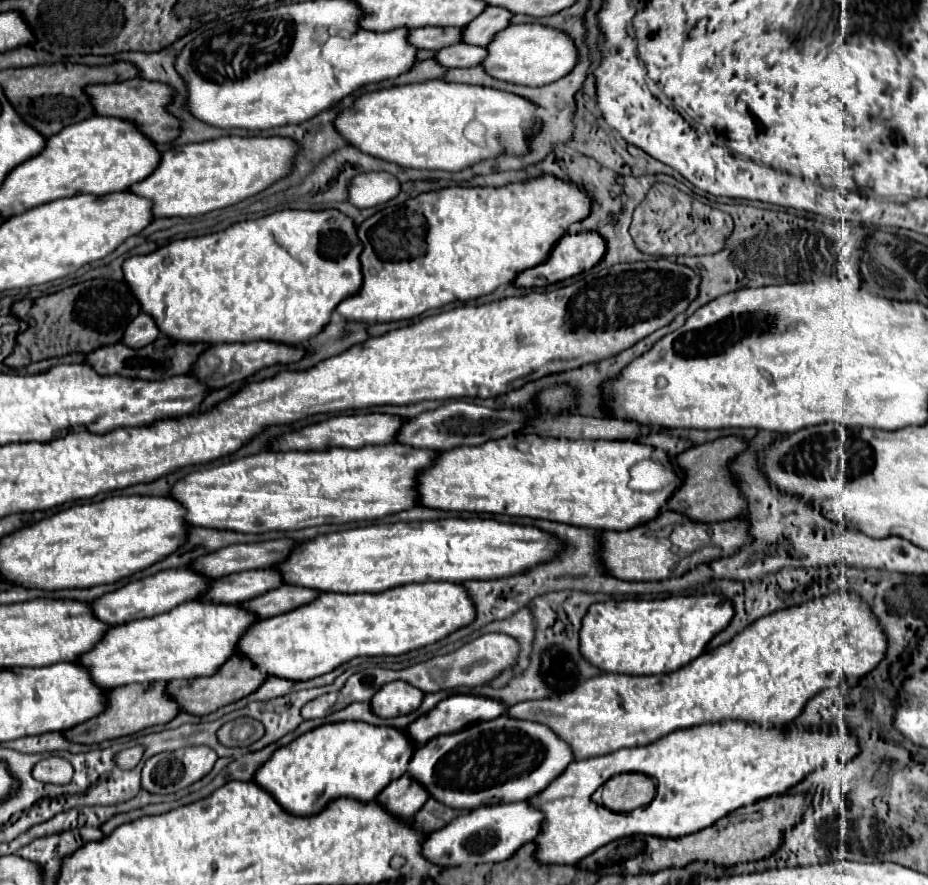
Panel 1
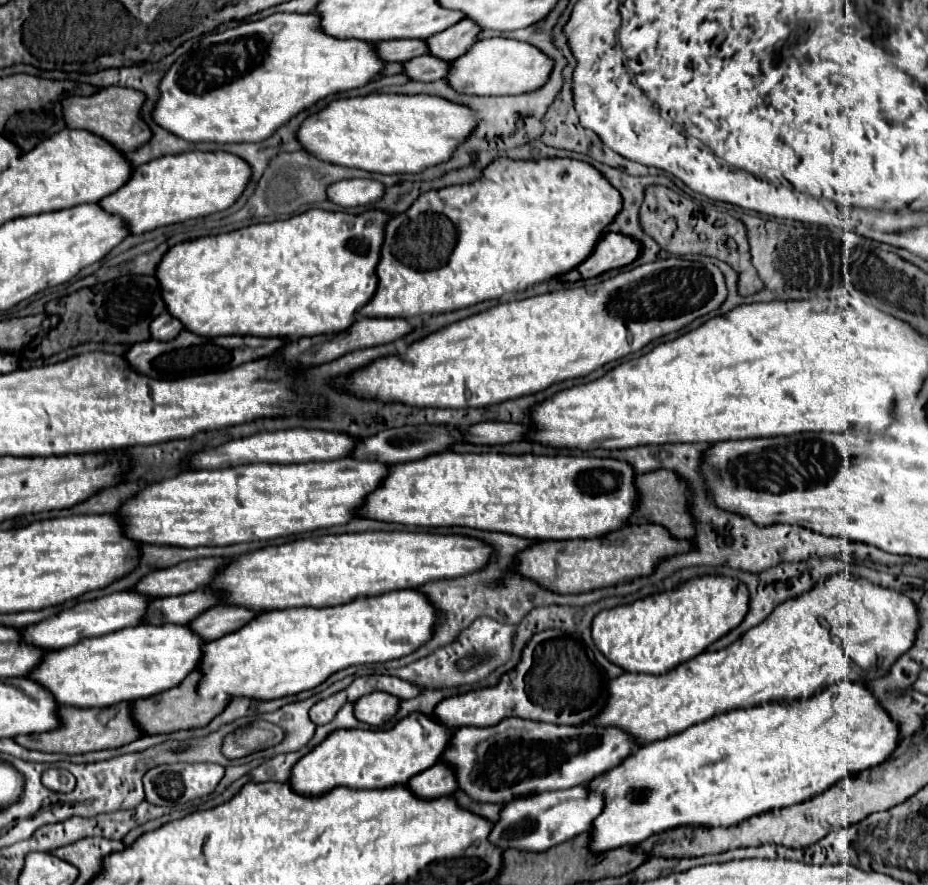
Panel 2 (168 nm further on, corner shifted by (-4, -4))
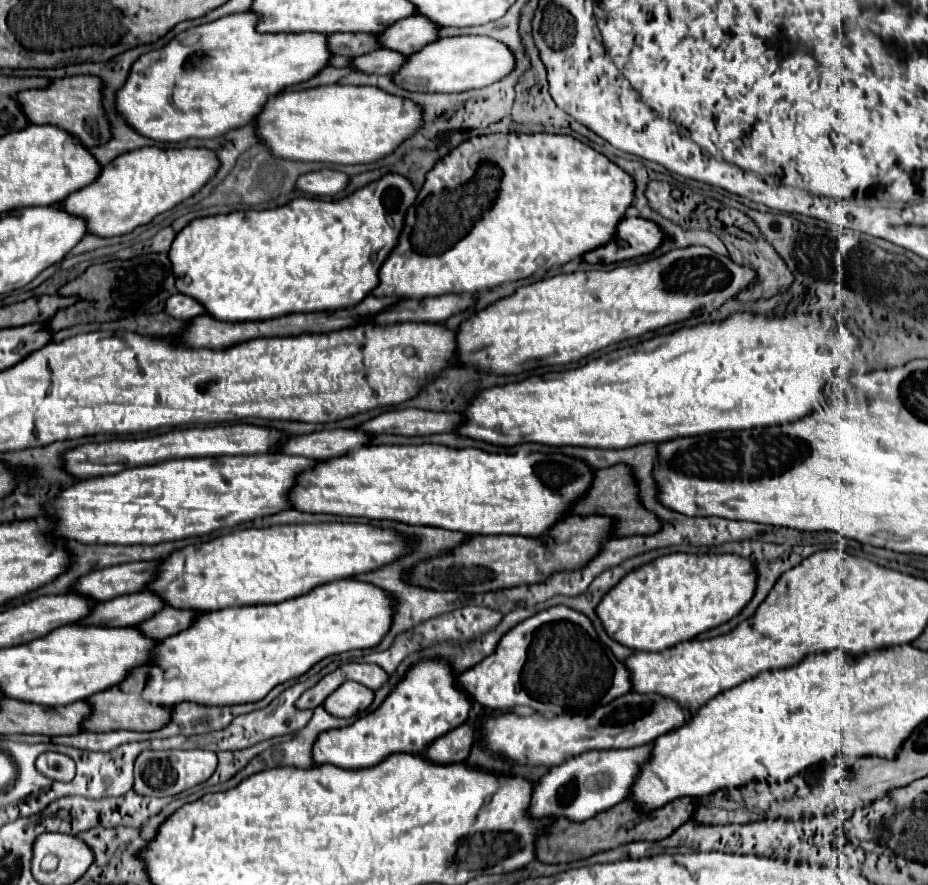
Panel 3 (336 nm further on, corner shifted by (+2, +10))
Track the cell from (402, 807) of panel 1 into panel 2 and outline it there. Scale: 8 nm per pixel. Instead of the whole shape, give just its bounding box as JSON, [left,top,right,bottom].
[409,762,457,798]

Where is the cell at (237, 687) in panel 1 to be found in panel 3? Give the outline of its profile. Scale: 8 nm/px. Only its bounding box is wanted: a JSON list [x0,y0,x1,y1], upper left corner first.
[83,686,171,732]

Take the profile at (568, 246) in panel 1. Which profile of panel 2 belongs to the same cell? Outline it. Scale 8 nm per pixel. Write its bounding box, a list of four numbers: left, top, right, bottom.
[577,232,641,278]

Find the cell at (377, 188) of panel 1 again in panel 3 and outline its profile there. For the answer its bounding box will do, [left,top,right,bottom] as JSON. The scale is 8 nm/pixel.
[297,170,349,196]

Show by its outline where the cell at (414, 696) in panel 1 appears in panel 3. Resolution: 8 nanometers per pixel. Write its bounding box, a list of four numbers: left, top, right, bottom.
[323,680,375,718]

